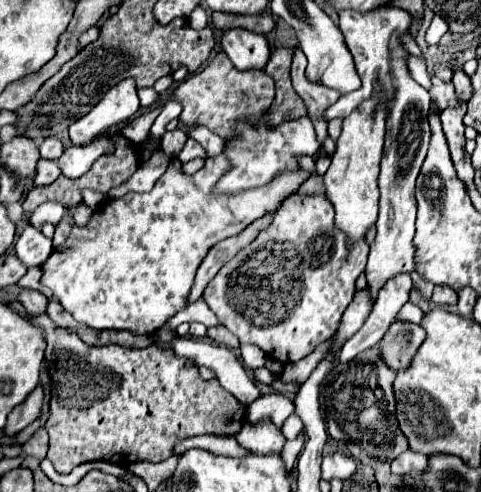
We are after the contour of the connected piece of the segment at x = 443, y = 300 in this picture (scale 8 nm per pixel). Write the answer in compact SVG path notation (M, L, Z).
M435 285L435 291L433 291L433 297L431 301L439 307L445 307L445 305L457 305L457 293L447 287L447 285Z

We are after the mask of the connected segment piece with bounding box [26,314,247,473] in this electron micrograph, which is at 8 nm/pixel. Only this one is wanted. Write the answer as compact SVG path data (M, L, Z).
M47 314L40 315L38 317L26 317L32 324L37 327L41 327L45 331L45 341L47 341L47 349L45 349L45 361L53 363L51 365L51 379L55 381L55 393L51 391L51 411L49 411L49 419L45 423L47 431L49 431L49 453L47 453L47 459L55 465L55 469L59 473L69 473L73 467L81 465L81 463L87 463L87 461L111 461L115 465L129 465L129 463L135 463L135 461L151 461L151 463L161 463L165 461L167 457L173 455L173 447L181 441L185 441L187 437L193 437L193 435L237 435L239 429L243 427L245 419L247 419L247 407L231 393L227 393L217 379L209 379L209 381L203 381L199 377L199 371L197 367L187 361L187 359L179 359L171 353L171 349L163 347L163 345L149 345L147 349L125 349L121 345L107 345L107 347L89 347L87 343L83 343L75 333L71 331L65 331L65 329L55 329L53 327L53 321L49 319Z

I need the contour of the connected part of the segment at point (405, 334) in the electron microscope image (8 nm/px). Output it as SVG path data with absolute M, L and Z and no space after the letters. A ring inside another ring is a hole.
M397 319L391 323L391 327L377 345L389 369L399 373L407 369L407 365L411 365L411 357L415 357L423 341L425 341L425 329L421 325Z

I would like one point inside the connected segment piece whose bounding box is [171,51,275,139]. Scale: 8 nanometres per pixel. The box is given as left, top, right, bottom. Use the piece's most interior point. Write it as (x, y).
(214, 97)

